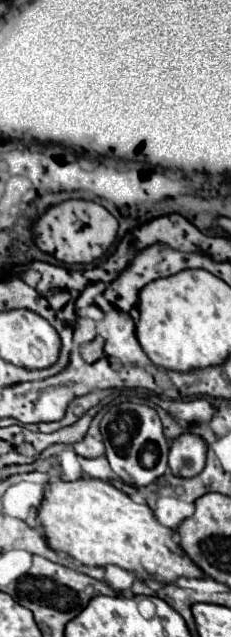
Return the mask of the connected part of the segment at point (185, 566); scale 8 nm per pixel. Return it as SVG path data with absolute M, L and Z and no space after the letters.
M81 477L45 485L37 519L43 525L51 549L63 551L89 567L117 565L141 579L173 583L177 577L203 577L203 571L173 541L171 529L163 527L147 505L135 503L127 493L101 479Z

